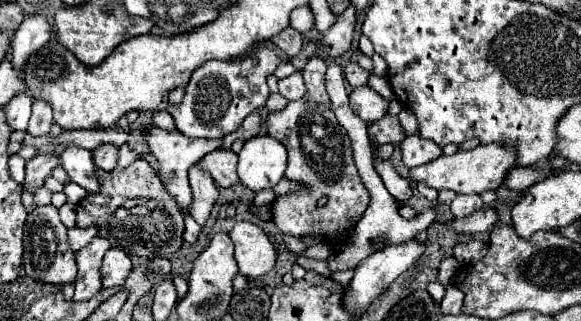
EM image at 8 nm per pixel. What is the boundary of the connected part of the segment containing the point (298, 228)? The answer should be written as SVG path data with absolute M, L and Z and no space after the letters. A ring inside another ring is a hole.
M313 56L307 60L303 68L303 78L307 92L303 98L289 102L283 110L271 112L267 116L265 128L267 134L277 138L289 152L289 164L285 170L285 178L297 180L307 186L307 190L297 192L295 196L279 196L273 206L273 222L283 234L291 236L305 236L305 234L321 234L325 240L341 236L347 238L345 226L351 220L359 220L365 212L365 204L369 204L369 192L361 184L361 176L355 168L351 156L351 144L345 136L341 124L331 110L331 100L325 92L325 70L327 62L321 56ZM327 196L329 202L325 208L317 208L317 198Z

